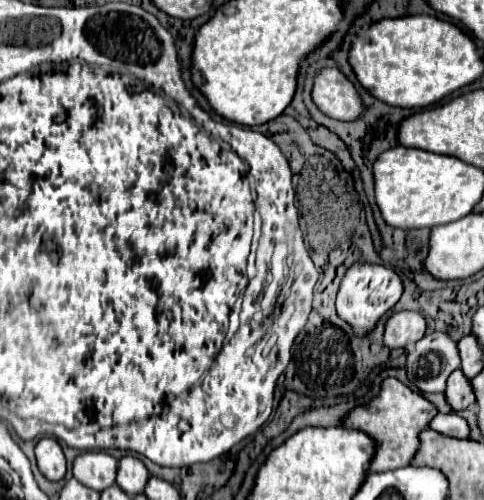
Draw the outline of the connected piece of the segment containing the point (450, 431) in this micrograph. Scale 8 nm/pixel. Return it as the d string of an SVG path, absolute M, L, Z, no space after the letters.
M450 412L450 414L436 414L432 418L432 424L428 424L428 428L432 428L434 432L440 432L444 436L452 436L452 438L466 438L468 436L468 424L464 418L460 418L458 414Z

